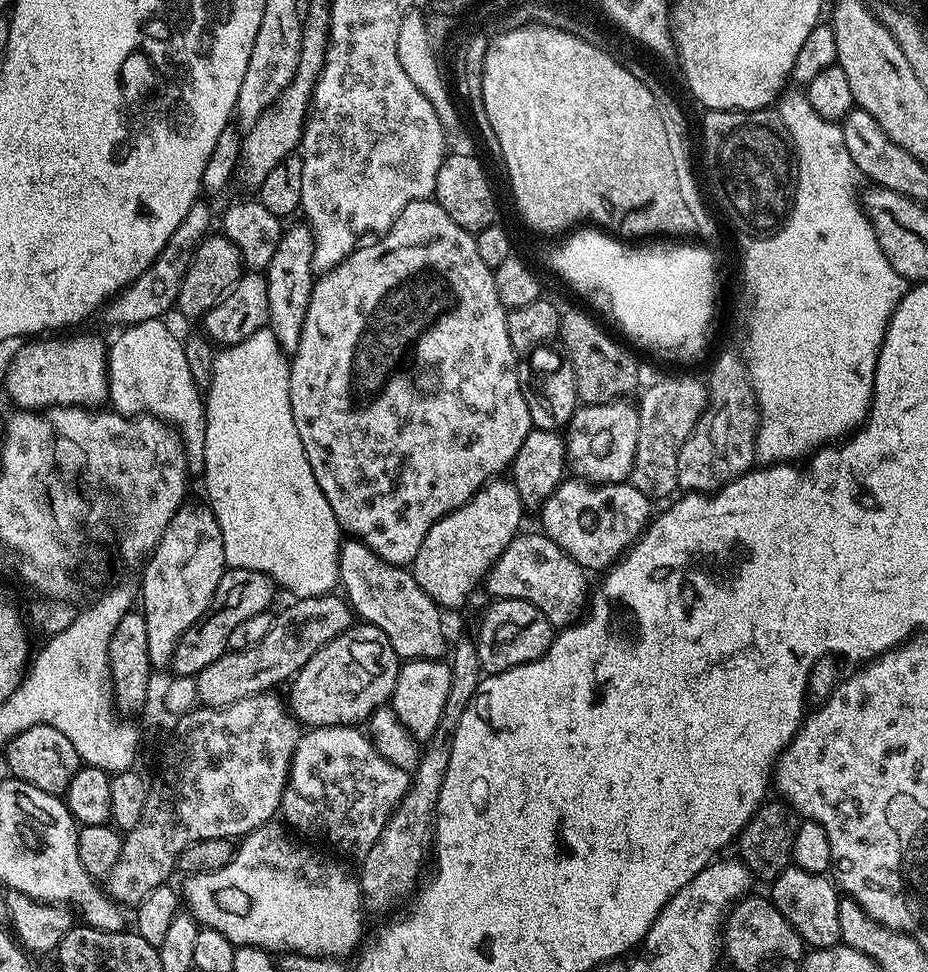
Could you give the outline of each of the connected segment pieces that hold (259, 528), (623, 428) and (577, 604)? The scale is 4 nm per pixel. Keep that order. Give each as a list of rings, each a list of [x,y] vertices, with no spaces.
[[[261,330],[241,342],[243,348],[233,345],[235,352],[231,355],[219,353],[212,364],[212,381],[206,390],[205,407],[205,460],[202,478],[204,488],[208,491],[207,503],[211,512],[216,516],[221,527],[222,542],[225,546],[224,562],[228,568],[245,568],[266,574],[281,589],[293,592],[293,597],[327,596],[337,587],[340,579],[340,545],[342,529],[334,518],[334,510],[330,510],[330,502],[326,502],[326,494],[318,486],[314,478],[314,470],[310,470],[310,462],[306,458],[306,450],[302,446],[302,438],[298,438],[298,426],[294,426],[294,414],[290,406],[290,360],[280,348],[275,334],[271,330]]]
[[[627,399],[611,404],[586,404],[577,407],[566,429],[567,467],[579,479],[594,484],[623,484],[632,475],[638,446],[639,407]]]
[[[539,531],[529,536],[517,535],[496,560],[496,567],[488,571],[486,588],[492,598],[529,600],[552,624],[553,629],[563,630],[577,623],[585,615],[590,600],[590,587],[585,569],[570,558],[549,536]]]

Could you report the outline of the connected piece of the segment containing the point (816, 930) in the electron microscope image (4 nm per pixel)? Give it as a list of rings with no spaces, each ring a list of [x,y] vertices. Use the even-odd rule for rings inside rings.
[[[789,866],[781,876],[771,881],[770,888],[775,911],[784,917],[791,931],[793,928],[806,943],[812,944],[808,946],[813,949],[833,948],[841,943],[838,924],[841,897],[837,885],[827,875],[810,874],[801,868]]]

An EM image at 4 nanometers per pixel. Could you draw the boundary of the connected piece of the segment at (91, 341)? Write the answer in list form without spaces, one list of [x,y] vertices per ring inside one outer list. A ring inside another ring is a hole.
[[[88,334],[64,340],[40,338],[29,341],[14,358],[6,376],[6,388],[16,406],[22,410],[39,411],[52,407],[97,407],[109,397],[107,345]]]

